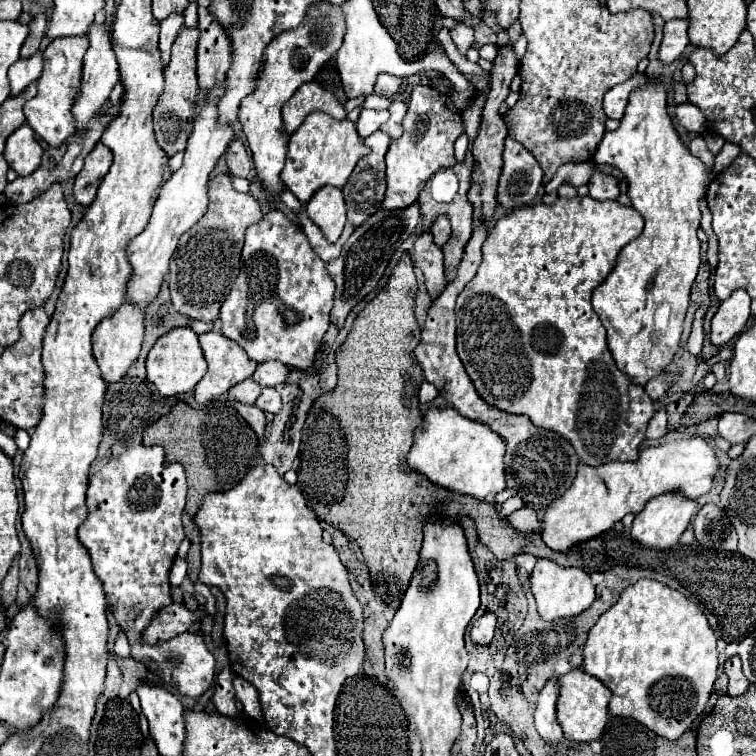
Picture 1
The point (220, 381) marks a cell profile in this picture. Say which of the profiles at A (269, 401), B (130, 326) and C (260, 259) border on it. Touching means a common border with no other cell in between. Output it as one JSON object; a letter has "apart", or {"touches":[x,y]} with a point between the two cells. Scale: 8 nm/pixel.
{"A":"apart","B":"apart","C":{"touches":[237,344]}}

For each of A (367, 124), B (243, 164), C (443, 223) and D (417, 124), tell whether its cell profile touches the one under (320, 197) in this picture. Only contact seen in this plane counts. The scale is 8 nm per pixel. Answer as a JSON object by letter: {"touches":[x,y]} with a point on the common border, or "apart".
{"A":"apart","B":"apart","C":"apart","D":"apart"}

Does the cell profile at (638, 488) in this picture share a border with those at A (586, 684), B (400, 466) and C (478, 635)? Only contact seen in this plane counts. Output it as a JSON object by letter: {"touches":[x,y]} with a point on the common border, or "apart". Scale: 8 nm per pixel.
{"A":"apart","B":{"touches":[574,546]},"C":"apart"}

